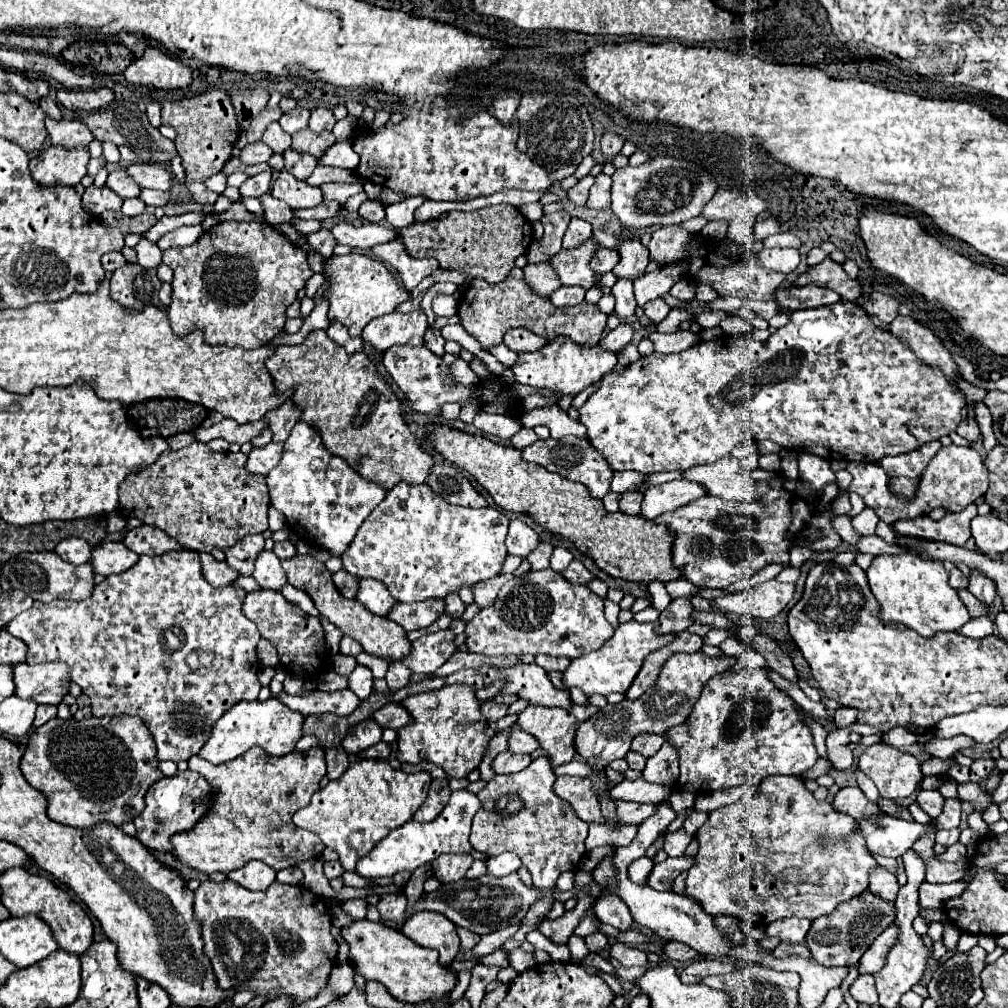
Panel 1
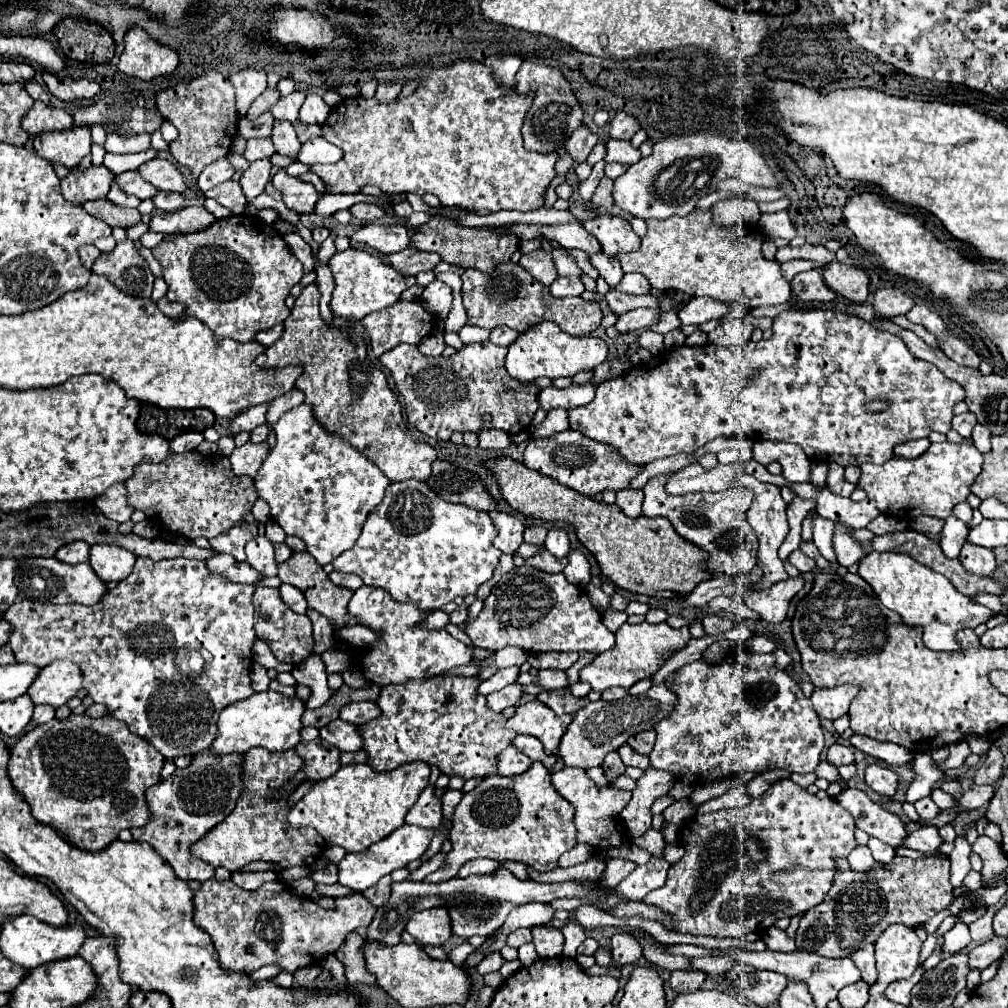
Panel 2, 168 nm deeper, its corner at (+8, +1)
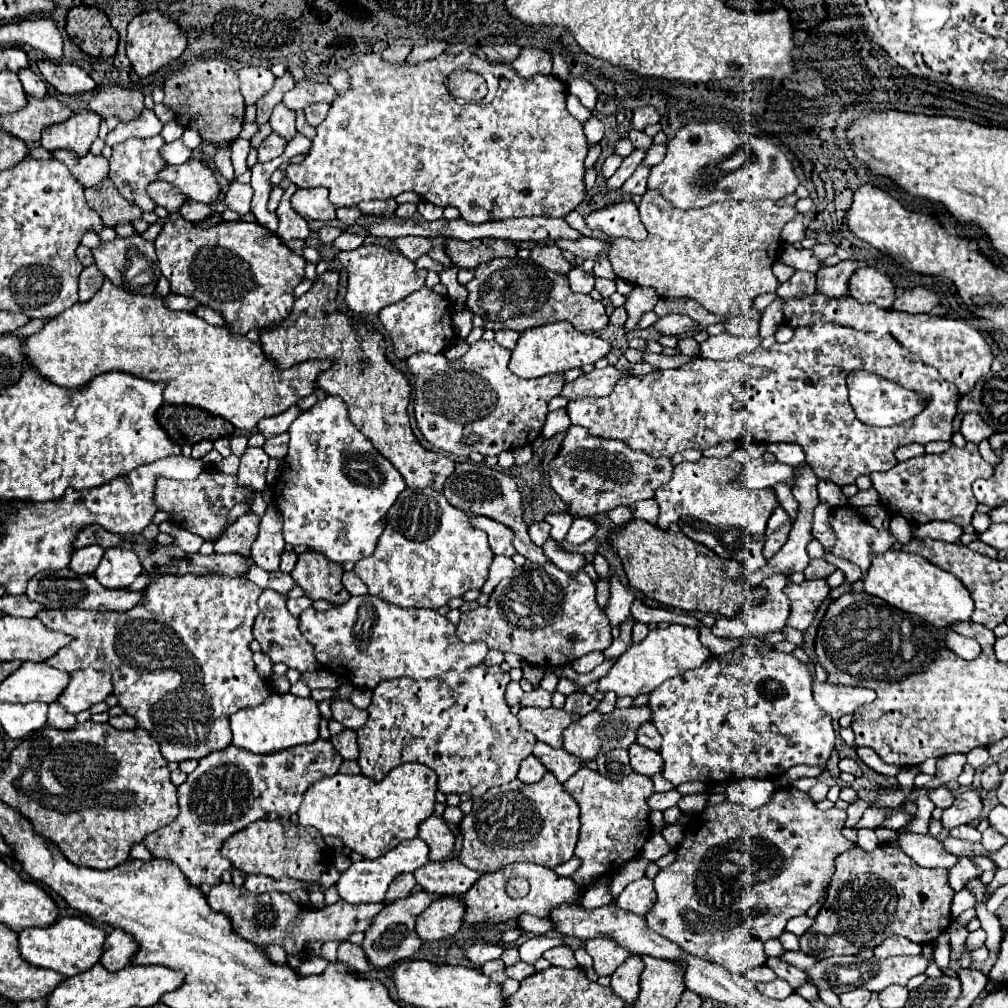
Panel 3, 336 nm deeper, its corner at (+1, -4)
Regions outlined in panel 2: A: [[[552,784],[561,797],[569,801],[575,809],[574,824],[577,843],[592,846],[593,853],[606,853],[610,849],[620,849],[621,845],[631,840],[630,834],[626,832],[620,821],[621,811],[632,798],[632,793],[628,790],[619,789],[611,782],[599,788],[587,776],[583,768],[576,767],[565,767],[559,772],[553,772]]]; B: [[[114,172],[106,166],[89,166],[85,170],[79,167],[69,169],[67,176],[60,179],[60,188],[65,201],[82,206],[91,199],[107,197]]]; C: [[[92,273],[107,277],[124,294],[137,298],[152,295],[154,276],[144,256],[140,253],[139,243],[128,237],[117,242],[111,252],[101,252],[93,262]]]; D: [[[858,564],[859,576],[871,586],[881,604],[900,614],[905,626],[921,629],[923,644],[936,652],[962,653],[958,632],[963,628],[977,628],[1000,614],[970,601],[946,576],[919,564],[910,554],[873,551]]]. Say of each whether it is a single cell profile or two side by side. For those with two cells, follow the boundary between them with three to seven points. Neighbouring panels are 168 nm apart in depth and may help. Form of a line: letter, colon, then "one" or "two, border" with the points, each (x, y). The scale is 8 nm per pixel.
A: one
B: one
C: one
D: one

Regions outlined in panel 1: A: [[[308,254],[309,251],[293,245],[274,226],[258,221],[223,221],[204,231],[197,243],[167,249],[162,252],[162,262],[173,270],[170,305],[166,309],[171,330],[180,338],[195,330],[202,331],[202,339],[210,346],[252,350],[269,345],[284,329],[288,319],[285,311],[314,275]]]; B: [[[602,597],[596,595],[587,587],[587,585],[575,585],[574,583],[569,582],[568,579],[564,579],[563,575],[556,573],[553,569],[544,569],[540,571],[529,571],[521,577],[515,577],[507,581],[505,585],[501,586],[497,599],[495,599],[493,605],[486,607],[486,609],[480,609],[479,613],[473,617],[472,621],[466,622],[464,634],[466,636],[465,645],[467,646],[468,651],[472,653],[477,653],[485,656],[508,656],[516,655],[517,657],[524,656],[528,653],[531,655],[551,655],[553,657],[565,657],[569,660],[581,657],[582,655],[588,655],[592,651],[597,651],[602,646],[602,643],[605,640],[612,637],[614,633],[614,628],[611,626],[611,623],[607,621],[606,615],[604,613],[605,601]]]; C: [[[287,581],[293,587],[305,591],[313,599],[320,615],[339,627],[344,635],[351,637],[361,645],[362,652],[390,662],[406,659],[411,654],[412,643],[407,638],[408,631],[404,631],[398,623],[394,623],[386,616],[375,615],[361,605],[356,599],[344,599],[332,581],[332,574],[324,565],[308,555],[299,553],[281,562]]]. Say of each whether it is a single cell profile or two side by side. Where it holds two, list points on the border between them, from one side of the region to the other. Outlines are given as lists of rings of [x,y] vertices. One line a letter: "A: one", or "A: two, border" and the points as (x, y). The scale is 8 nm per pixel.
A: one
B: one
C: one

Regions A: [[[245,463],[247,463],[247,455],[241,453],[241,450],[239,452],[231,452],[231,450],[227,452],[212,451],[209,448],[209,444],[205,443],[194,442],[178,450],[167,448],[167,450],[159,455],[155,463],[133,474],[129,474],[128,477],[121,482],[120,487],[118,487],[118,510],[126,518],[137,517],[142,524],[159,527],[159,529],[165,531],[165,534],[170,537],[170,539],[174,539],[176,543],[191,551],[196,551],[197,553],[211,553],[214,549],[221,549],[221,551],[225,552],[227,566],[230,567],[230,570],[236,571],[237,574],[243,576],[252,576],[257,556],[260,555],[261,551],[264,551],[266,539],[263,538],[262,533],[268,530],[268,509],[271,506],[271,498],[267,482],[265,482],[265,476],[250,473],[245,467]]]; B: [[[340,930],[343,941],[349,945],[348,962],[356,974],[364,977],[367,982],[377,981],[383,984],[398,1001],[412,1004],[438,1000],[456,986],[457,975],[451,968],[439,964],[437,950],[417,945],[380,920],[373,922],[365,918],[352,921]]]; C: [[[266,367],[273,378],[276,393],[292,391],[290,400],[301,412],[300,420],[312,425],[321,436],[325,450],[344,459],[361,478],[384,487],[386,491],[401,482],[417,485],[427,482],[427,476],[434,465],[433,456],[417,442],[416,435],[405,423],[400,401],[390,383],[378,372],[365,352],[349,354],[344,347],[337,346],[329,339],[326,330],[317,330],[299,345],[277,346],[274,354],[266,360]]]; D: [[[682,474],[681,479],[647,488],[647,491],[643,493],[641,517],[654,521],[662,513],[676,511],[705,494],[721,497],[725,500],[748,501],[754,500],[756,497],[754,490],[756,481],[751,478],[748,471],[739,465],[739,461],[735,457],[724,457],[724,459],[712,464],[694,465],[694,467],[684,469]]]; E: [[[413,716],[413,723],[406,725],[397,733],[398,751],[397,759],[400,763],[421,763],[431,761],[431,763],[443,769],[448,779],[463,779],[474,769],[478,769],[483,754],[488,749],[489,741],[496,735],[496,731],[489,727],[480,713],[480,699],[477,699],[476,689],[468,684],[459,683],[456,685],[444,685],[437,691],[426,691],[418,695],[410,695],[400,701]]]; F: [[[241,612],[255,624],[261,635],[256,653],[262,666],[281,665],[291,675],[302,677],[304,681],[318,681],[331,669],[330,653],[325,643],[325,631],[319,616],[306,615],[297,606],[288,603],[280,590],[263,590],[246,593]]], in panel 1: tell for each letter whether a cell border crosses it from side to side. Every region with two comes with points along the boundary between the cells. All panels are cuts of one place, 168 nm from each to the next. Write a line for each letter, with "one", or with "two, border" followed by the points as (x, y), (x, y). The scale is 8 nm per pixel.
A: two, border (261, 534), (247, 534), (223, 550)
B: one
C: one
D: two, border (681, 479), (696, 482), (706, 493)
E: one
F: two, border (261, 638), (264, 637), (271, 643), (276, 650), (280, 663)

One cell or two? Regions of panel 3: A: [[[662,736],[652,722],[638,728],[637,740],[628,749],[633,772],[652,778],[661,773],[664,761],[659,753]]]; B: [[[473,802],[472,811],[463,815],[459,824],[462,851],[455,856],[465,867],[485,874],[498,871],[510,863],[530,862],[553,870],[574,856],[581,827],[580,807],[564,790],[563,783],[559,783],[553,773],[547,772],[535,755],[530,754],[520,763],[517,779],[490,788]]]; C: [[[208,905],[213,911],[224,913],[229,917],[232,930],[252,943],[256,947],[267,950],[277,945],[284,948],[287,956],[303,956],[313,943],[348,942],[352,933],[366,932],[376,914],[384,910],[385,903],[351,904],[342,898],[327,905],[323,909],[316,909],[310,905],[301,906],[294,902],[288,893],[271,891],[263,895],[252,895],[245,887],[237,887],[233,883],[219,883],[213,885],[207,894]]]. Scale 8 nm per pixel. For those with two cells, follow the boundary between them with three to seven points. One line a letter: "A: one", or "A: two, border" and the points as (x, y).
A: two, border (635, 742), (647, 748), (658, 751)
B: two, border (547, 772), (535, 782), (527, 783), (517, 779)
C: one

